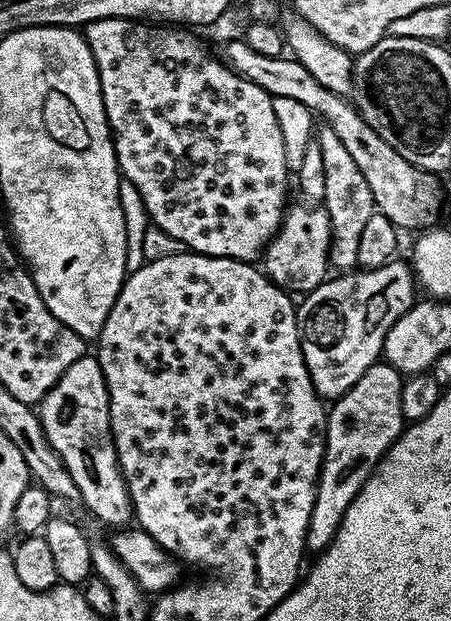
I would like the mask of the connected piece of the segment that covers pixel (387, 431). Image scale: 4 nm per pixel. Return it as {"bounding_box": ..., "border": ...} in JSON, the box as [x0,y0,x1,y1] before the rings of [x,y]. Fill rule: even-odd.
{"bounding_box":[307,361,406,553],"border":[[[377,361],[346,394],[331,404],[328,411],[328,436],[324,439],[324,463],[316,483],[316,500],[308,526],[307,550],[319,553],[340,527],[342,517],[362,489],[362,485],[380,464],[380,458],[392,448],[393,441],[406,426],[402,413],[402,385],[399,371],[383,361]]]}

